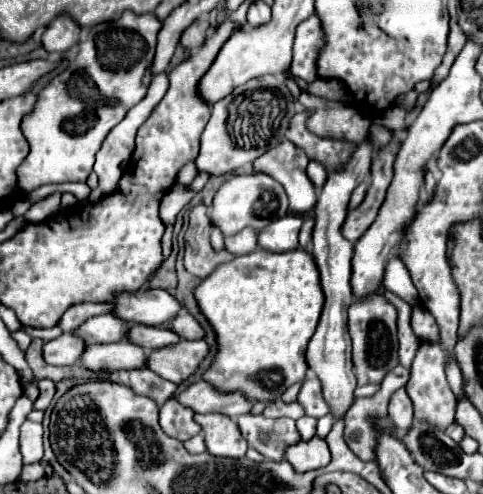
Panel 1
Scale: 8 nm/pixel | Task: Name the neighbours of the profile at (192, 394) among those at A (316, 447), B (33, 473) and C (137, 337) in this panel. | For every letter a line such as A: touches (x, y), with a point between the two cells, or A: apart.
A: apart
B: apart
C: apart

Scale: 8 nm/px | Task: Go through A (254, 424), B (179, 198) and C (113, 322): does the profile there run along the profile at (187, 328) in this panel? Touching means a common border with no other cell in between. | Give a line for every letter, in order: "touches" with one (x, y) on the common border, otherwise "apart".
A: apart
B: apart
C: apart

